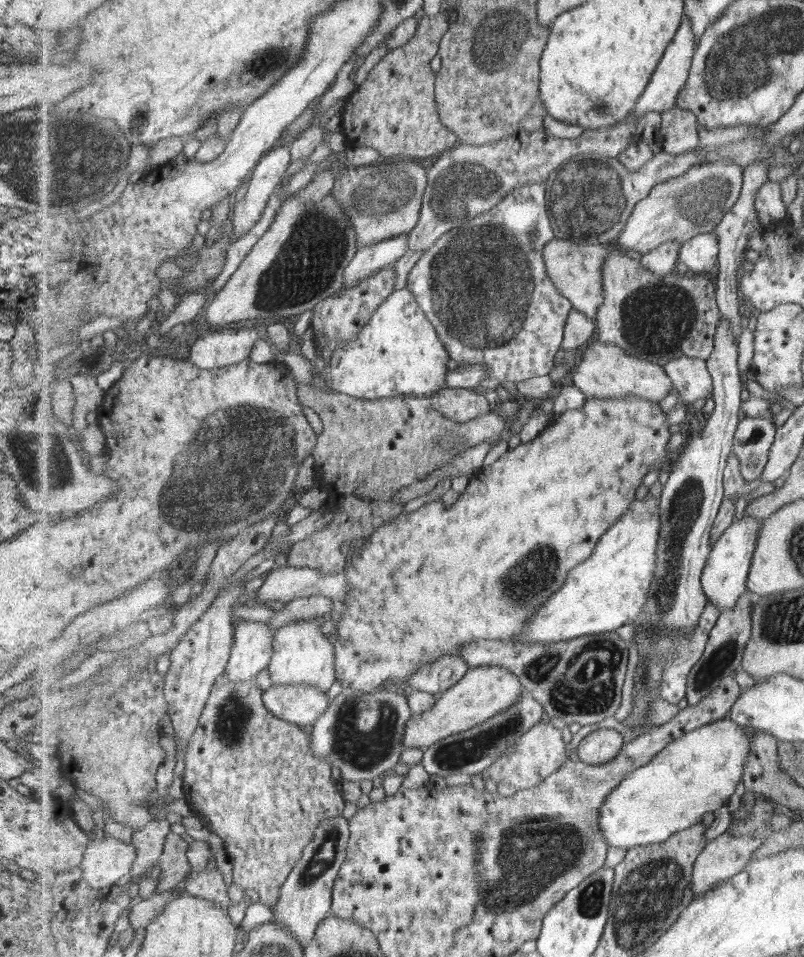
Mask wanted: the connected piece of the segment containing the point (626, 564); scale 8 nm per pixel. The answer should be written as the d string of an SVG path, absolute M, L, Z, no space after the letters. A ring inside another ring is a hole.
M647 494L644 499L639 497L633 499L631 507L623 513L623 517L619 518L619 521L601 537L595 552L591 553L591 558L584 560L570 571L566 583L541 606L539 612L535 612L529 618L525 634L513 636L513 640L519 639L525 643L555 643L555 641L568 641L585 635L619 631L623 626L631 626L642 615L649 598L651 584L655 580L661 530L661 498L657 500L655 496Z

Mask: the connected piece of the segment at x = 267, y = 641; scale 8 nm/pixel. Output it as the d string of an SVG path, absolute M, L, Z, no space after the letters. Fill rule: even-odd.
M243 621L235 627L236 641L225 673L231 682L253 680L271 663L275 632L261 621Z

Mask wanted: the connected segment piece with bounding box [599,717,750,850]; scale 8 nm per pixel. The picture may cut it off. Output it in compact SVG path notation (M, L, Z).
M729 717L703 726L702 728L689 732L682 738L673 741L673 743L669 744L662 752L659 752L658 755L649 762L649 765L635 769L630 775L627 775L626 780L623 780L619 786L609 794L609 797L605 800L603 806L601 806L601 817L599 817L599 828L601 828L601 832L603 832L603 838L605 838L607 844L613 846L613 848L625 848L630 850L633 847L643 847L647 844L665 842L675 833L699 823L699 821L702 821L703 814L707 814L707 812L715 812L715 810L721 809L721 807L725 805L725 799L727 799L727 797L729 798L735 792L735 788L737 788L739 781L743 781L745 776L744 765L747 761L749 750L750 736L747 736L744 728L737 725Z

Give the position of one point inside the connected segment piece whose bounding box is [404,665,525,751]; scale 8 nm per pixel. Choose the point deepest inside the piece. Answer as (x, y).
(484, 691)

